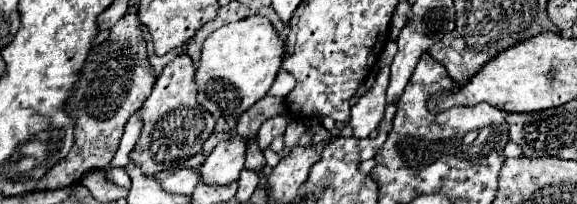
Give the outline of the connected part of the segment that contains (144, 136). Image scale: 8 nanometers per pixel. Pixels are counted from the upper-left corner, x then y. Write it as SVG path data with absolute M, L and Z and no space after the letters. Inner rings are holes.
M187 54L175 56L159 74L151 96L141 106L139 114L143 120L141 136L129 154L129 160L135 162L143 174L157 176L159 172L175 170L183 166L191 156L195 156L207 138L213 134L215 118L203 110L203 106L195 100L197 86L193 82L195 66Z

